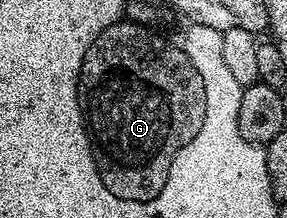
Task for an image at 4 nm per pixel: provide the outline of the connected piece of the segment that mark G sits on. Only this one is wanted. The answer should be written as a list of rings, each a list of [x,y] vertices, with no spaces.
[[[121,20],[103,30],[98,36],[98,40],[94,40],[94,44],[90,44],[90,48],[82,60],[80,83],[76,89],[80,93],[80,111],[84,117],[84,130],[88,133],[88,144],[96,161],[98,172],[102,176],[102,184],[106,184],[106,188],[110,188],[110,192],[114,192],[114,196],[127,202],[146,202],[163,190],[164,182],[168,179],[168,173],[172,167],[172,161],[180,156],[181,150],[190,144],[190,140],[194,140],[194,136],[198,136],[203,116],[206,114],[206,108],[203,106],[205,89],[202,88],[202,78],[198,76],[198,71],[193,64],[190,64],[186,52],[179,45],[171,46],[166,39],[151,34],[147,30],[148,28],[147,25],[138,22]]]

